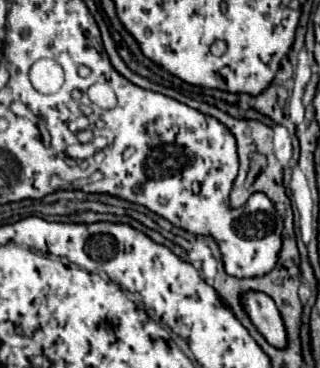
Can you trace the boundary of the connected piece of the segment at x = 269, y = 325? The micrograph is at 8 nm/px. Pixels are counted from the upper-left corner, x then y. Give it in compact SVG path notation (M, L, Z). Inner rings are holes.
M245 291L245 293L241 293L241 305L247 311L255 329L273 347L283 347L283 343L287 343L283 319L279 319L279 311L269 295L265 295L261 291Z

